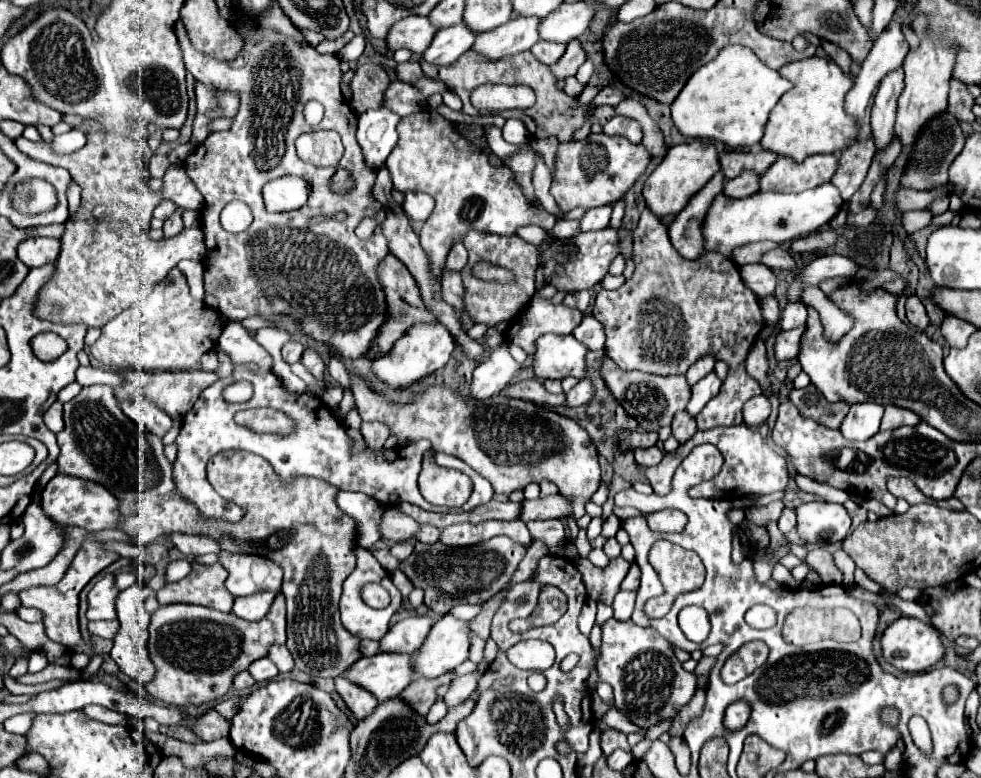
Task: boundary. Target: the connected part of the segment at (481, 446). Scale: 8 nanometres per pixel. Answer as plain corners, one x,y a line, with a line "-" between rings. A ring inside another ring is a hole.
352,376
352,392
364,422
378,420
388,424
398,438
398,446
424,438
430,440
434,450
458,456
484,476
492,484
494,494
508,496
530,482
550,480
558,486
562,496
571,501
573,516
582,517
585,504
601,484
598,452
588,432
584,432
578,422
538,404
516,398
508,400
504,396
476,402
454,396
450,390
436,386
418,396
412,404
400,406
396,402
386,402
382,396
370,394
366,384
356,376
-
588,482
592,482
592,486
588,486

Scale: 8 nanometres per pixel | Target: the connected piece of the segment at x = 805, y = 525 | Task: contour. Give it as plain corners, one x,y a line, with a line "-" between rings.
806,502
796,508
796,532
806,544
838,544
850,530
844,506
830,502

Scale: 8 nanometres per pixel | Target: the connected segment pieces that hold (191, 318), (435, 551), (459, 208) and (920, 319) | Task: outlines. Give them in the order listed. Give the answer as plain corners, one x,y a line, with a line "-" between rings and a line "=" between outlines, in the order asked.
172,268
162,282
158,282
156,286
150,286
150,288
146,286
146,278
132,278
132,282
140,286
138,294
134,296
134,304
102,328
102,336
90,346
92,356
98,362
102,362
104,366
110,366
114,370
136,368
136,370
130,371
176,372
176,370
184,370
184,368
201,368
200,361
198,363
200,356
214,348
214,344
220,336
220,330
222,330
218,312
208,308
202,302
196,302
190,296
188,282
186,282
184,274
178,268
=
496,536
484,544
472,548
452,548
442,542
414,546
414,552
398,568
410,578
410,582
424,590
424,604
436,612
446,614
456,604
484,604
498,590
502,590
516,572
526,548
514,544
506,536
=
434,94
428,98
428,108
414,112
414,116
404,116
398,122
398,144
386,160
386,168
396,190
426,192
436,200
434,212
428,216
420,230
420,244
430,256
434,278
440,282
446,254
452,244
464,238
466,232
490,232
498,236
514,236
518,228
536,224
550,230
556,222
554,214
546,210
542,216
534,212
534,204
522,196
520,184
514,184
514,174
510,168
490,164
490,148
486,136
478,144
470,142
458,124
444,120
436,108
442,104
442,96
=
910,296
910,298
906,300
906,316
908,316
908,320
910,320
912,326
920,328
922,332
928,330
930,318
928,318
928,314
926,314
922,302
920,302
916,296

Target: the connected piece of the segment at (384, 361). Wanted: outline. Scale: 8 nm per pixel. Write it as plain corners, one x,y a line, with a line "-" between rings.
440,322
416,324
392,346
392,350
388,354
372,360
372,376
376,380
384,382
388,386
388,390
392,390
392,392
406,390
412,384
420,382
422,378
430,376
432,372
444,368
452,350
454,350
454,338

